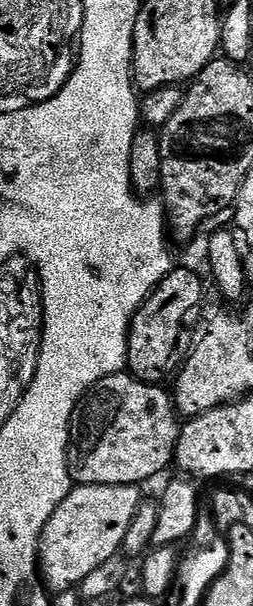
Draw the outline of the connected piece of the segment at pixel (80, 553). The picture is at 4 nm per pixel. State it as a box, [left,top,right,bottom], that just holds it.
[39,486,143,590]

